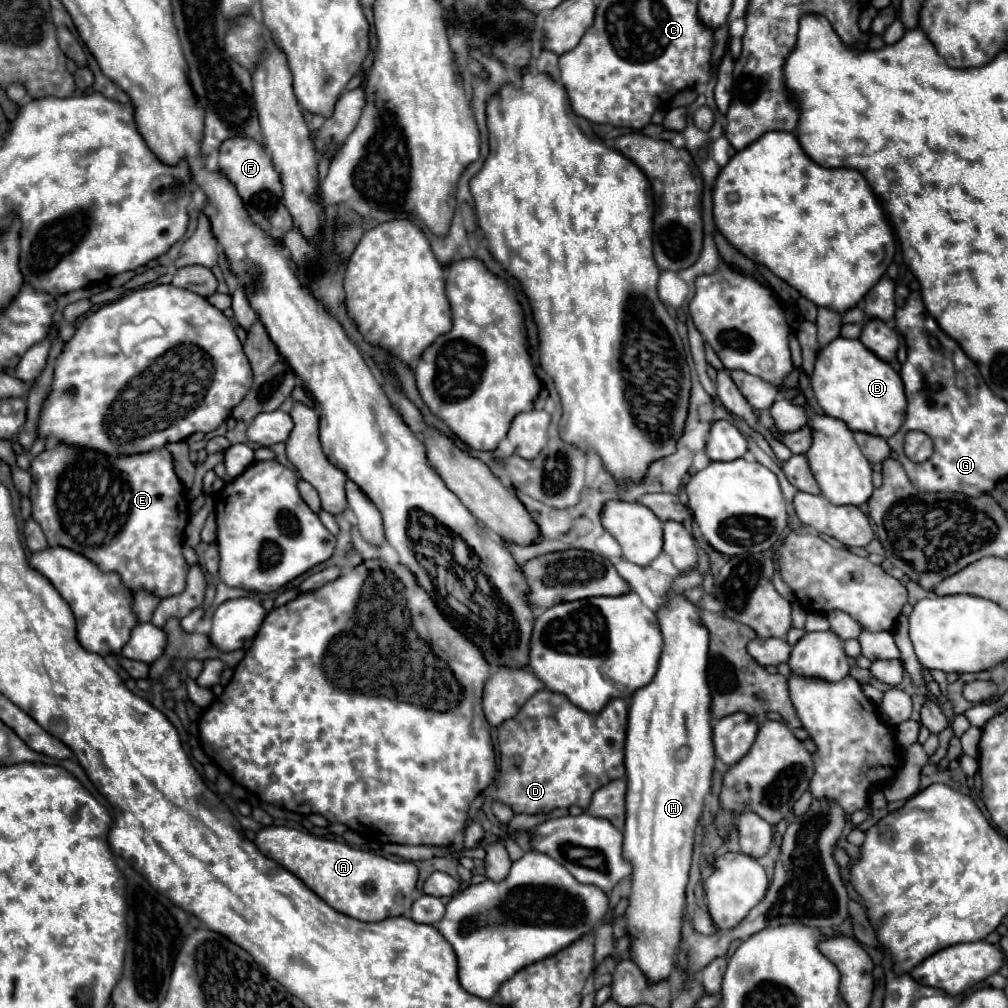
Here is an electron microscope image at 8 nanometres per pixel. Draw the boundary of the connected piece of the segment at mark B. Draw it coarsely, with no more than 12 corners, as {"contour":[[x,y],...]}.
{"contour":[[859,340],[821,348],[811,388],[853,432],[891,438],[901,376]]}

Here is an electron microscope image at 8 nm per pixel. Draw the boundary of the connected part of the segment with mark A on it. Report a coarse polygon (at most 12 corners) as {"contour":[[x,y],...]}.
{"contour":[[287,826],[255,844],[331,908],[379,922],[415,900],[417,868]]}

